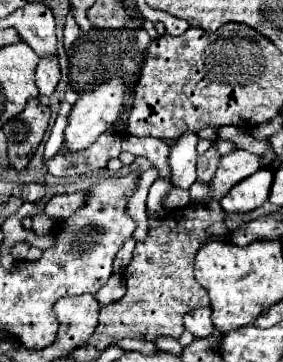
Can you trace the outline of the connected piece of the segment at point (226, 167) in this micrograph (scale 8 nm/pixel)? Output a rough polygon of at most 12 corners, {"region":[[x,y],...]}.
{"region":[[234,151],[210,181],[218,201],[232,185],[264,169],[262,155]]}

